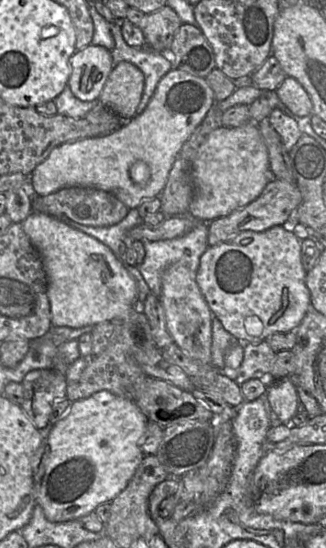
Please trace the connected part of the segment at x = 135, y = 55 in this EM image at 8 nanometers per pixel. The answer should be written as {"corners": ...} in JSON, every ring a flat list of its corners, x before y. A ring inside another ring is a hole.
{"corners":[[117,22,110,23,111,33,115,41,115,47,111,51,113,66,122,61,127,61,135,65,144,75,144,90,141,101,136,109,136,115,141,114,153,96,160,80,170,72,172,61,168,53,159,53,143,48,129,46,122,34,120,25]]}

